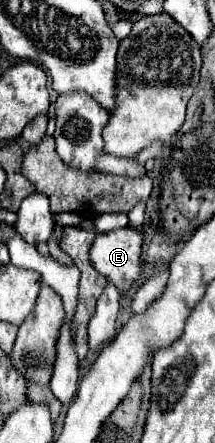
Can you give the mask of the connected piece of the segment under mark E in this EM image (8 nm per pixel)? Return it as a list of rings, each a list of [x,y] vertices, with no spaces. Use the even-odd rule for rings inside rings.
[[[127,226],[107,236],[97,236],[89,260],[97,272],[127,292],[141,272],[141,246],[143,232]]]

